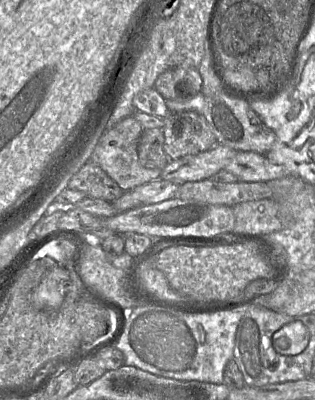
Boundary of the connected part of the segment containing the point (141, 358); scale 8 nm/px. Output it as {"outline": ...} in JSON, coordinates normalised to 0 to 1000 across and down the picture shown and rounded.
{"outline":[[[492,765],[413,773],[394,828],[365,868],[394,888],[394,913],[425,915],[479,935],[575,953],[708,960],[711,920],[740,898],[746,838],[768,793],[768,770],[663,785],[597,785]]]}

